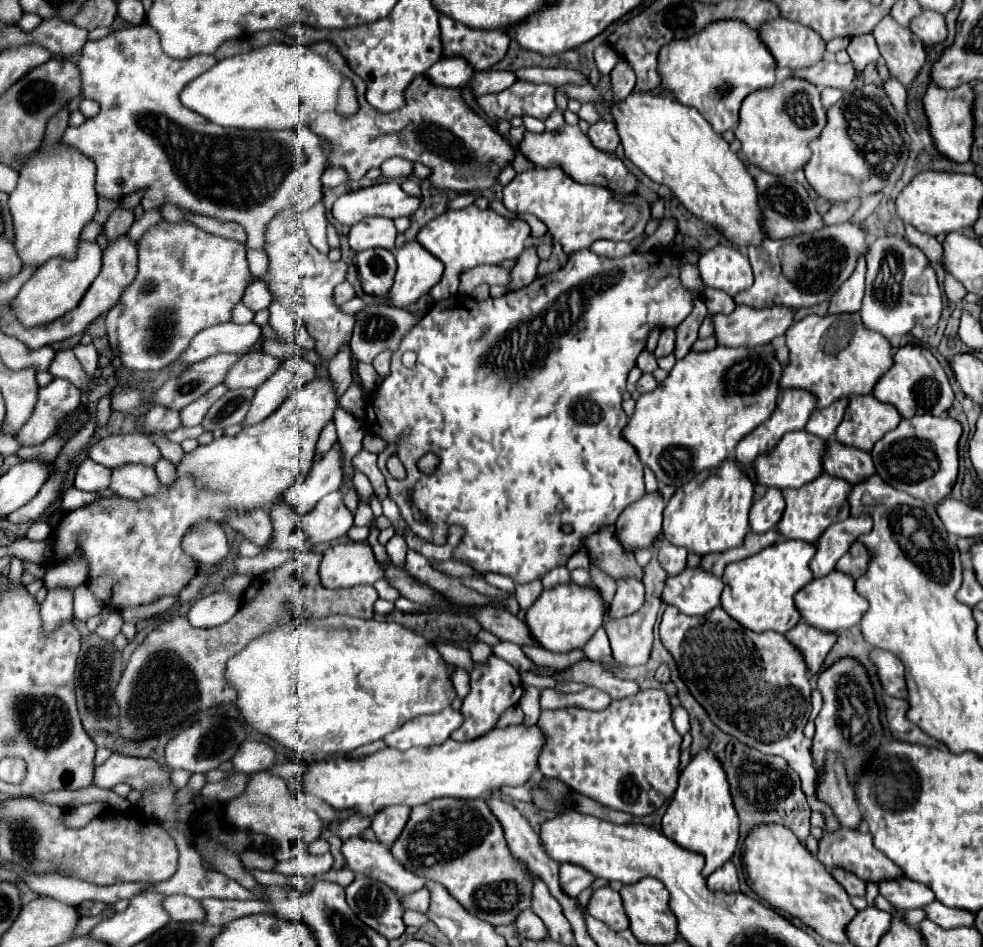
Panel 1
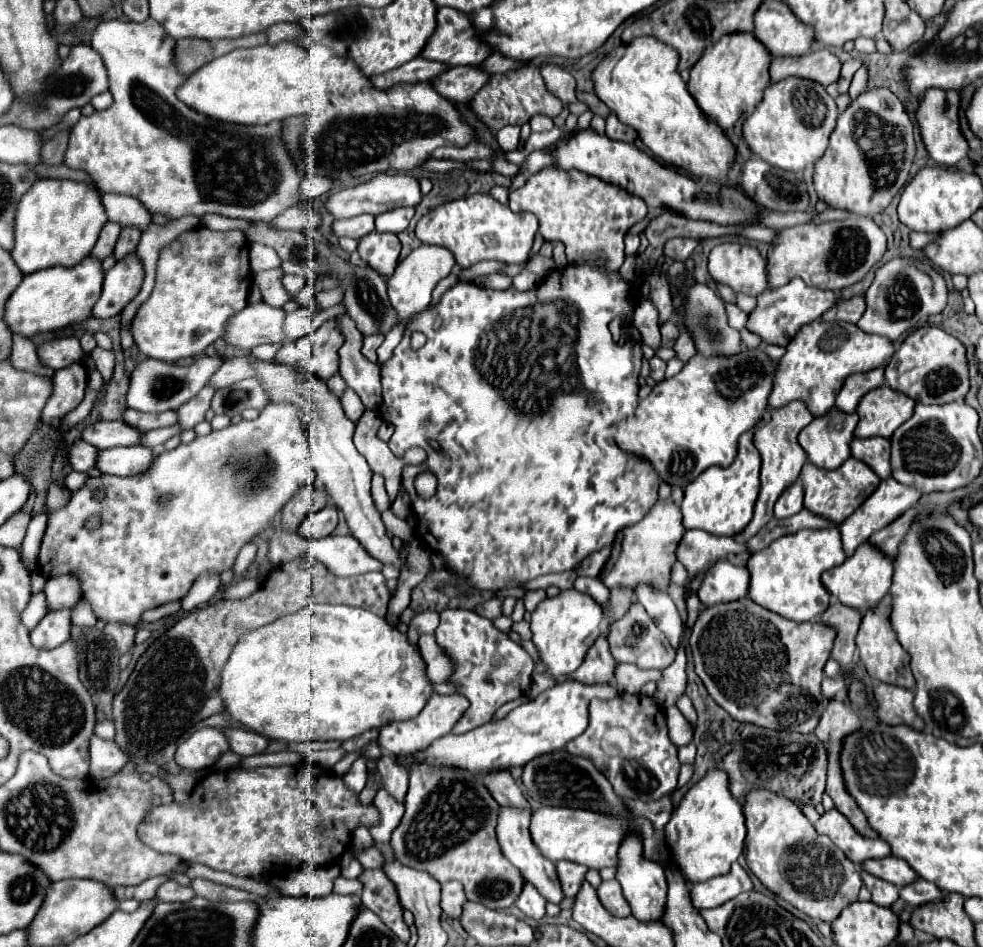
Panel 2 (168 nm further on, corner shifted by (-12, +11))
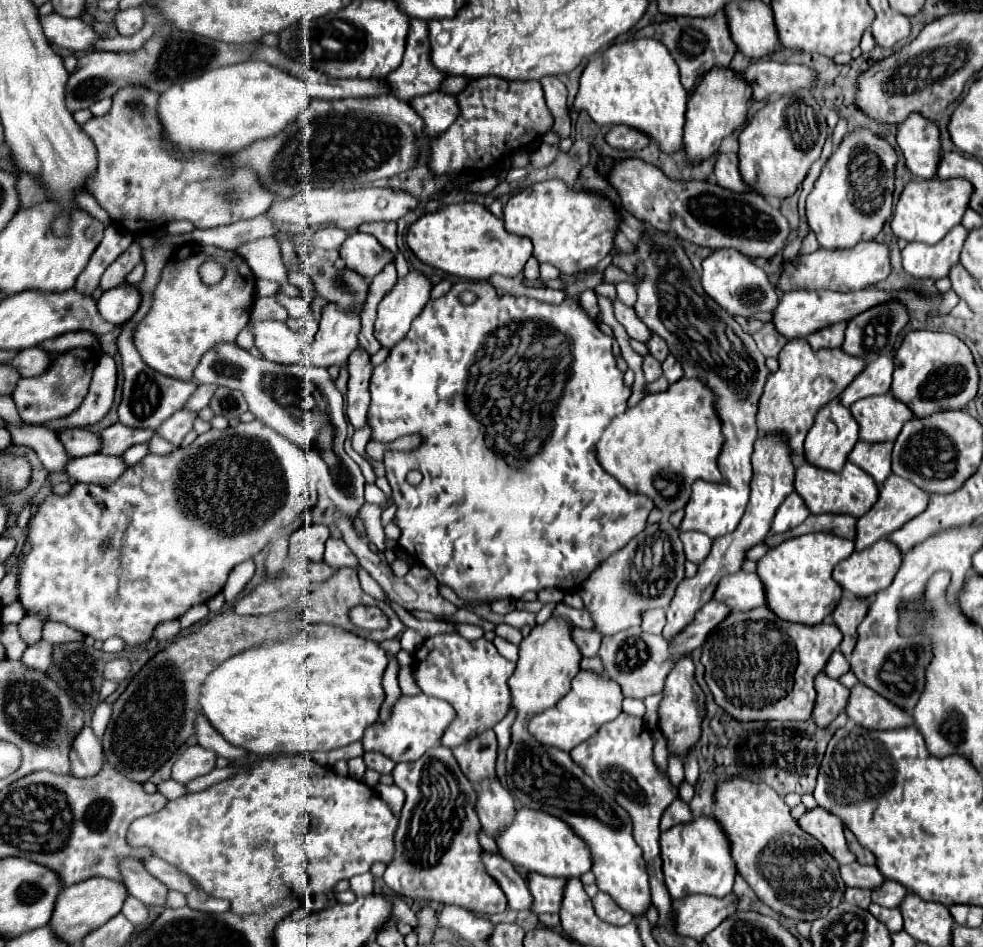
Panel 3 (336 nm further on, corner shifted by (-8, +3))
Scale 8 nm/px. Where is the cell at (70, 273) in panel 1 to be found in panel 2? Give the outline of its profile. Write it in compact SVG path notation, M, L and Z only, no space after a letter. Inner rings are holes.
M84 259L76 267L52 267L48 271L36 271L36 275L26 275L18 289L8 297L8 305L4 305L4 323L12 333L20 333L24 337L32 337L36 333L48 333L48 331L58 331L62 327L86 321L92 317L92 307L96 305L100 293L102 293L102 267L100 261L96 259Z

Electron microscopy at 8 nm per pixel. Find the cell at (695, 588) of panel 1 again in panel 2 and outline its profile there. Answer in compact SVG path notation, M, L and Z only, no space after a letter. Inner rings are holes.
M720 561L710 567L702 587L698 589L700 601L710 607L716 603L730 603L748 597L750 575L746 567L736 567L730 561Z

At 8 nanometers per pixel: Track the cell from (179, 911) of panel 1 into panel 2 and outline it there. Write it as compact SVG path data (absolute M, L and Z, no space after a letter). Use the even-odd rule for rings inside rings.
M174 879L162 883L158 889L156 889L156 899L158 901L178 901L178 903L184 903L188 899L194 897L194 891L192 887L182 887L178 885Z

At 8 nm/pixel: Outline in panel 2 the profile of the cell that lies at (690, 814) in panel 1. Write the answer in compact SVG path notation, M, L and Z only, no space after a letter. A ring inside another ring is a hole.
M716 769L708 771L708 775L686 793L664 829L664 841L672 855L672 863L676 863L678 871L690 883L700 883L716 875L726 875L732 863L744 851L744 837L746 825L742 807L738 801L732 799L728 791L726 773Z

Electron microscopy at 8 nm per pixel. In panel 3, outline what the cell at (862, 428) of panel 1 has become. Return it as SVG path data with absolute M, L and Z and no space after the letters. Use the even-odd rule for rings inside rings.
M892 393L864 397L856 405L850 407L852 417L860 425L860 441L882 443L894 441L908 419L912 419L912 411L892 397Z

